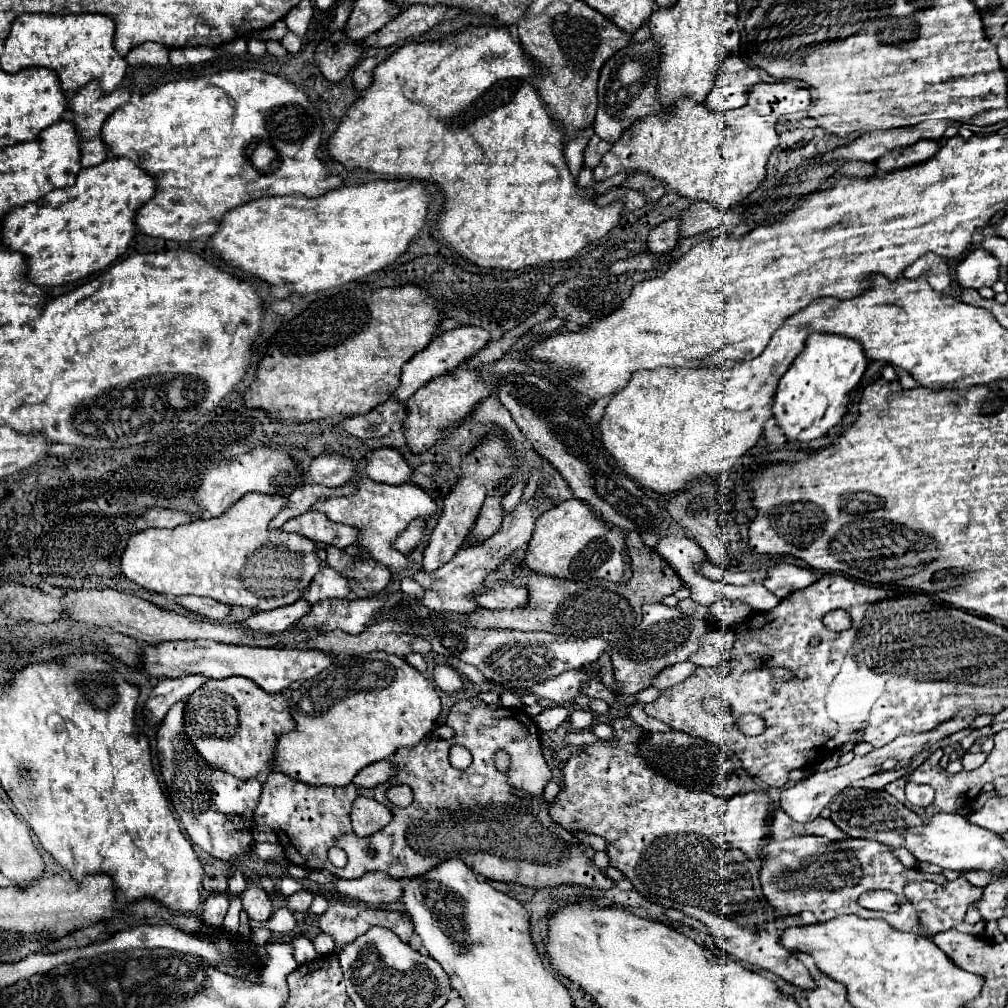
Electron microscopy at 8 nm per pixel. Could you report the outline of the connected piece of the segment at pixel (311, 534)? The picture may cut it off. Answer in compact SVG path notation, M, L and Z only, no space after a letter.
M310 510L302 516L288 520L282 526L282 530L296 532L314 542L324 542L324 544L330 544L330 546L336 546L342 550L348 548L350 544L354 544L360 534L358 528L346 526L346 524L336 524L328 516L324 516L322 512L316 512L316 510Z

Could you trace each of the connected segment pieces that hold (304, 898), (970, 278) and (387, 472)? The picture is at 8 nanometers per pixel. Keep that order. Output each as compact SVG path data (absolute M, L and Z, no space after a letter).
M300 890L300 892L296 892L284 900L284 906L294 910L294 912L308 912L310 904L312 904L312 894L306 890Z
M976 248L956 264L956 280L962 288L992 286L998 280L998 260L984 248Z
M382 446L374 450L370 462L366 464L366 474L374 482L384 482L384 484L404 484L412 480L414 468L410 462L398 452L396 448Z

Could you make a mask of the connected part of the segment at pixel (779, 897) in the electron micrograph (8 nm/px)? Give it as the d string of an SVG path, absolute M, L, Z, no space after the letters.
M794 836L782 842L770 840L766 848L758 848L758 856L766 858L760 870L764 896L778 910L778 914L798 914L810 910L816 914L818 922L826 922L842 914L856 914L860 918L882 918L892 928L914 932L914 924L918 924L918 920L912 912L872 912L858 906L858 896L870 890L890 890L900 898L904 884L912 880L946 882L942 874L926 874L916 868L902 866L902 862L894 856L894 850L876 840L848 838L832 842L822 836Z

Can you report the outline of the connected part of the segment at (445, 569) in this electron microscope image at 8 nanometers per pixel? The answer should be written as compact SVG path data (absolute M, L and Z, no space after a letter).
M536 492L536 496L522 504L516 506L516 510L512 510L510 514L504 516L504 524L502 528L490 536L484 544L480 546L474 546L474 548L460 548L456 552L456 556L440 566L438 570L434 572L412 572L412 578L422 584L424 588L424 598L420 600L426 608L430 610L444 610L444 612L456 612L456 614L470 614L476 610L474 602L468 600L470 592L474 592L474 588L478 588L478 584L482 584L482 576L486 576L486 572L490 572L490 568L494 568L494 564L498 564L498 560L502 560L502 556L508 556L512 554L516 548L524 546L530 538L532 538L532 532L534 532L534 520L544 514L546 510L550 510L554 506L552 498L544 496L542 492Z

